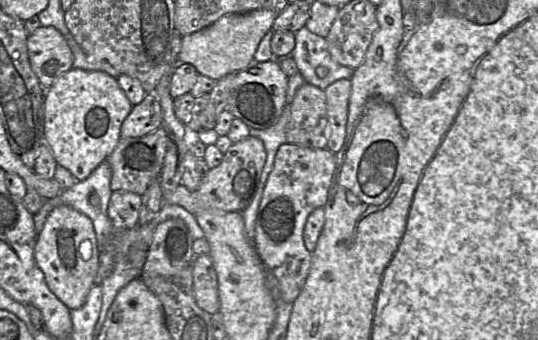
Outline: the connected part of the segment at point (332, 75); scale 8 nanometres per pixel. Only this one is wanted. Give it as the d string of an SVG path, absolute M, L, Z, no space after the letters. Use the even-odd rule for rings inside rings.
M305 26L295 32L295 48L291 56L306 83L322 90L339 79L350 79L354 72L354 69L336 63L328 51L325 38L312 33ZM320 65L328 68L325 78L316 75L316 68Z

